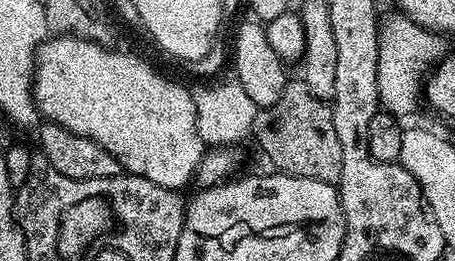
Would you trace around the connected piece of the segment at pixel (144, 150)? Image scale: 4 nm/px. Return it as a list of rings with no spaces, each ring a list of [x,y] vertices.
[[[58,35],[46,38],[45,42],[38,47],[33,64],[33,99],[37,103],[38,112],[48,122],[63,125],[63,129],[67,129],[71,133],[79,133],[79,137],[87,137],[91,141],[103,145],[103,149],[107,149],[107,153],[111,153],[111,157],[118,159],[122,168],[128,174],[143,177],[155,185],[163,185],[169,191],[180,192],[182,190],[181,187],[194,182],[197,167],[201,163],[201,156],[207,150],[196,129],[196,109],[193,91],[190,88],[185,88],[181,83],[176,83],[173,79],[168,79],[165,75],[160,75],[147,60],[140,59],[137,55],[128,55],[125,51],[112,51],[109,45],[105,43],[95,43],[91,39],[80,39],[77,35]]]

